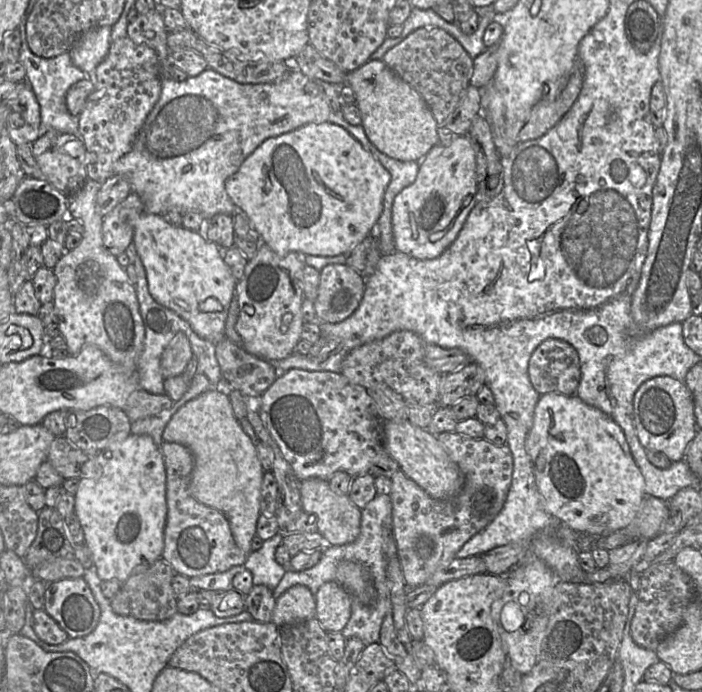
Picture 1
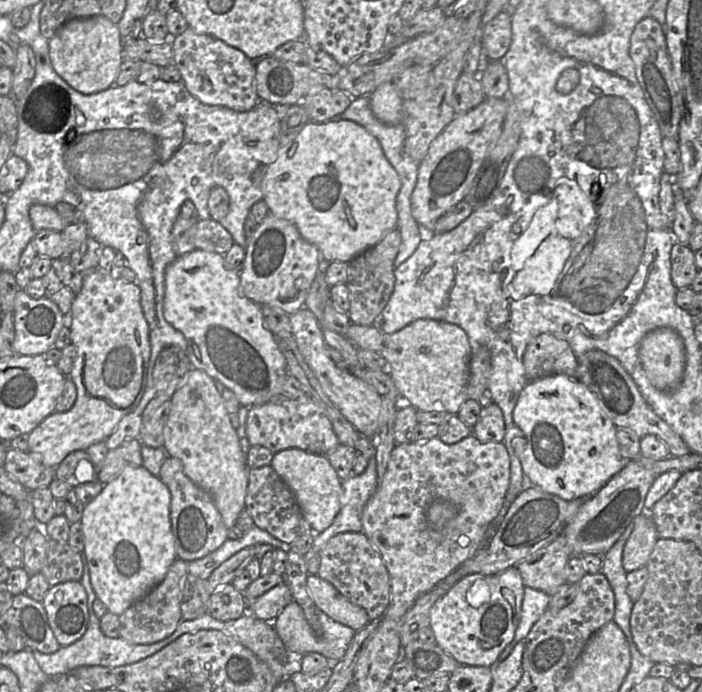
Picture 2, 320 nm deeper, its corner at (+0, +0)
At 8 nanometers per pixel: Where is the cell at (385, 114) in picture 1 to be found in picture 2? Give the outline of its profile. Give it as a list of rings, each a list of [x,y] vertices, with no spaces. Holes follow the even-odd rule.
[[[385,82],[380,86],[378,86],[370,95],[363,95],[363,96],[369,96],[371,110],[378,120],[387,125],[403,124],[403,99],[398,94],[392,82]]]

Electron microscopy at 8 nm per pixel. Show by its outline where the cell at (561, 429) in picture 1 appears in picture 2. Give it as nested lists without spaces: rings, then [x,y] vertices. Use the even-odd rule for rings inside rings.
[[[564,374],[528,381],[513,410],[522,435],[513,439],[527,481],[564,500],[590,497],[623,467],[617,426],[578,378]]]

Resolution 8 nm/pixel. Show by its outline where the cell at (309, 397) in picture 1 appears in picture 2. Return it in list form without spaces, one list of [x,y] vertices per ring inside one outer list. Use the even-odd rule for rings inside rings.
[[[307,394],[297,399],[277,397],[267,403],[249,407],[246,436],[251,446],[263,446],[273,453],[299,448],[314,454],[328,455],[340,444],[329,418]]]

